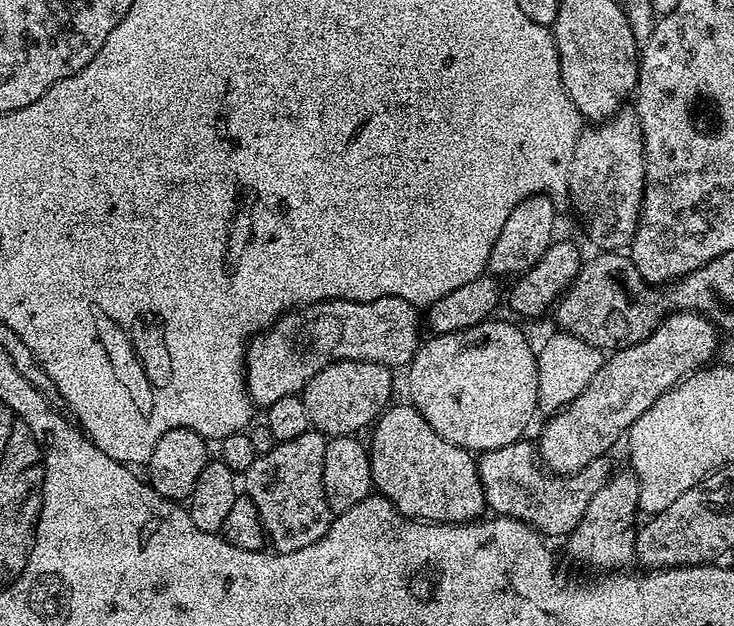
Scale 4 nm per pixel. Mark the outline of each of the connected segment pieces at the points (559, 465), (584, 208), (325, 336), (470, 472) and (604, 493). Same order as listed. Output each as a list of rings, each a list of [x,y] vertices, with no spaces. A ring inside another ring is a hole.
[[[675,311],[665,317],[656,329],[637,345],[626,346],[624,349],[613,351],[608,356],[609,360],[597,370],[591,373],[590,379],[585,383],[581,392],[576,393],[571,404],[565,404],[563,408],[551,413],[540,432],[540,444],[538,443],[538,460],[549,473],[558,476],[572,476],[578,470],[590,466],[594,458],[608,456],[611,448],[616,443],[621,443],[622,437],[632,427],[662,394],[666,394],[679,380],[686,379],[693,372],[705,367],[708,360],[716,352],[716,334],[718,328],[707,317],[697,312]]]
[[[623,108],[611,119],[599,126],[585,127],[575,144],[574,156],[570,162],[568,194],[571,207],[574,206],[582,218],[584,230],[589,240],[599,251],[620,252],[627,249],[633,240],[640,221],[641,204],[645,190],[645,154],[644,136],[641,133],[640,120],[635,111]]]
[[[387,296],[386,298],[378,298],[370,302],[354,302],[353,300],[318,300],[314,304],[307,307],[300,306],[295,310],[289,310],[272,325],[271,328],[255,335],[248,342],[246,355],[244,358],[244,385],[248,387],[248,396],[252,400],[253,405],[267,406],[278,402],[278,398],[286,398],[303,393],[304,387],[310,382],[310,378],[314,378],[314,374],[318,374],[318,370],[322,370],[326,366],[330,366],[339,360],[369,360],[372,364],[387,364],[393,370],[403,369],[411,364],[412,359],[416,357],[416,352],[422,343],[422,335],[420,336],[420,328],[422,332],[422,312],[417,305],[406,302],[406,298],[401,296]]]
[[[393,403],[380,413],[371,432],[368,457],[375,491],[404,516],[433,524],[466,524],[485,515],[477,457],[442,438],[411,403]]]
[[[631,467],[613,471],[608,481],[590,498],[590,506],[586,506],[586,514],[578,522],[575,530],[568,533],[566,543],[568,552],[580,564],[596,570],[620,570],[628,563],[633,563],[636,555],[636,533],[638,531],[638,478]]]

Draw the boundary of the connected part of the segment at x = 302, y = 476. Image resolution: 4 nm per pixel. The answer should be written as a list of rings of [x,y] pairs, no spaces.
[[[310,430],[298,438],[279,441],[268,452],[261,452],[250,470],[242,473],[242,488],[254,502],[264,527],[267,543],[278,552],[302,550],[330,530],[334,513],[324,497],[322,458],[328,440],[323,432]]]

